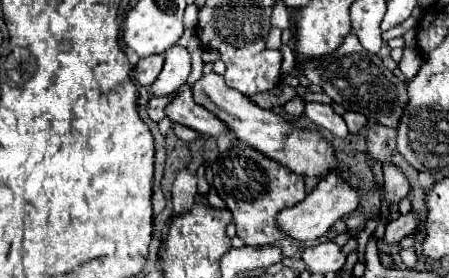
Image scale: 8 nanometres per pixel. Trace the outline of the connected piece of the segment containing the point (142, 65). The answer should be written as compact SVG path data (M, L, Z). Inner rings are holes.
M151 56L151 58L139 58L137 66L135 66L135 80L141 86L149 86L153 84L153 80L159 76L163 68L163 58L161 56Z

